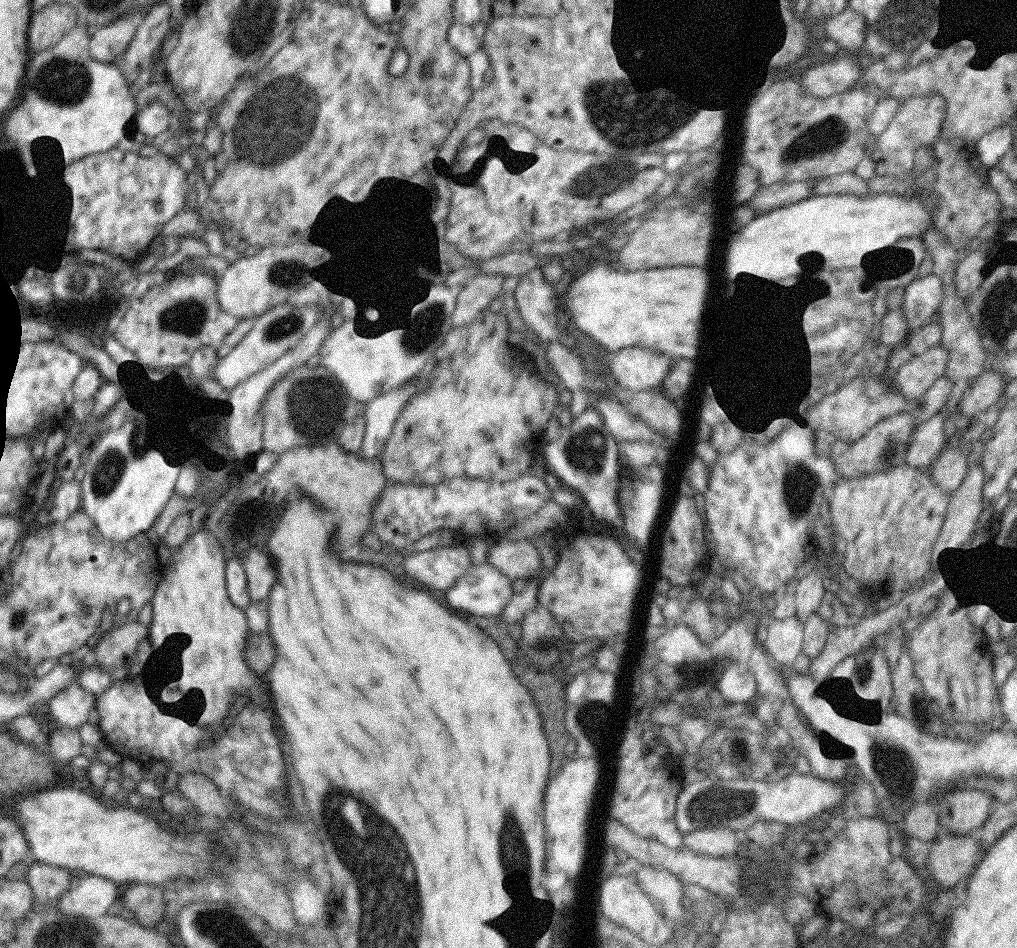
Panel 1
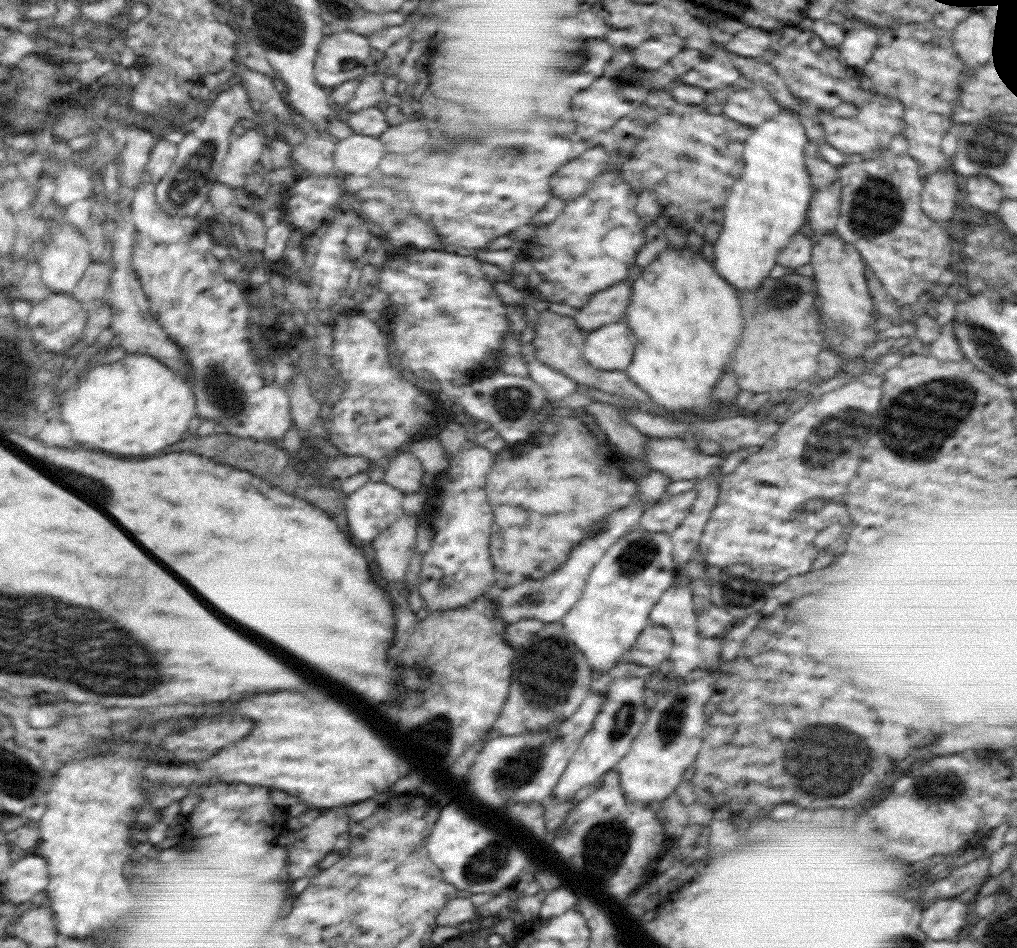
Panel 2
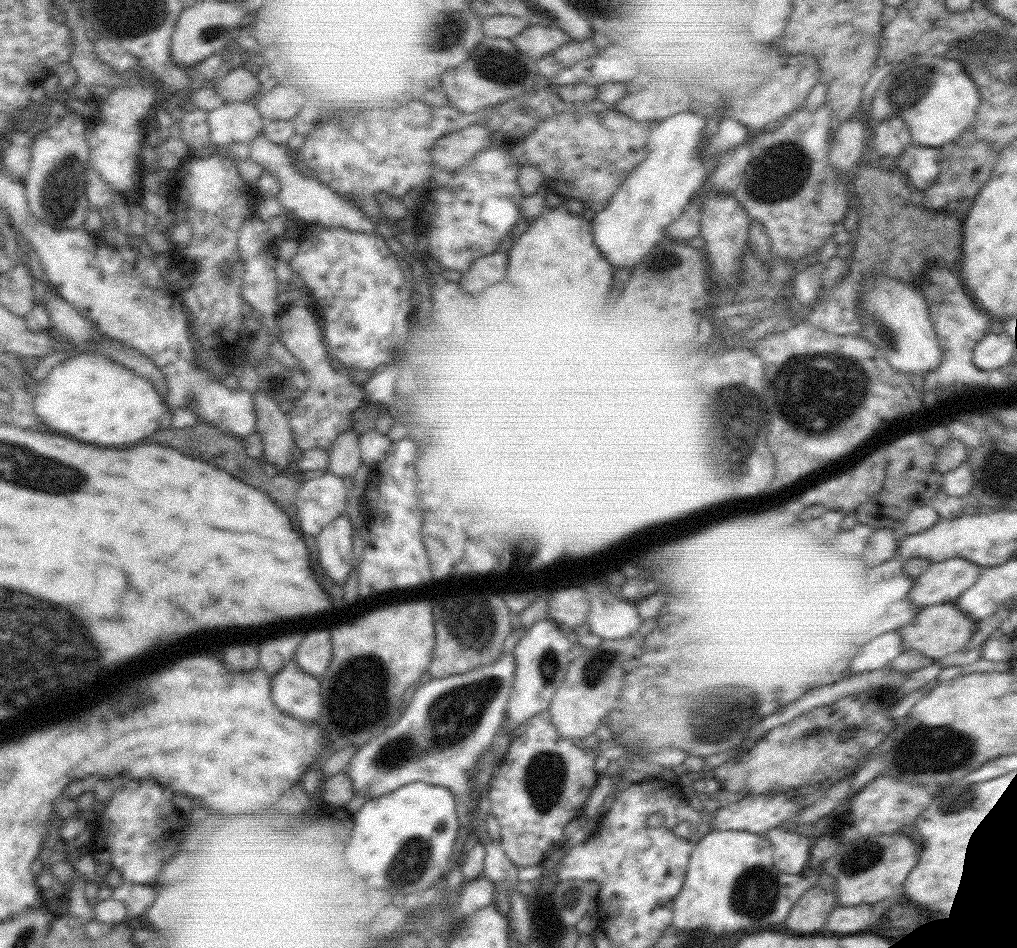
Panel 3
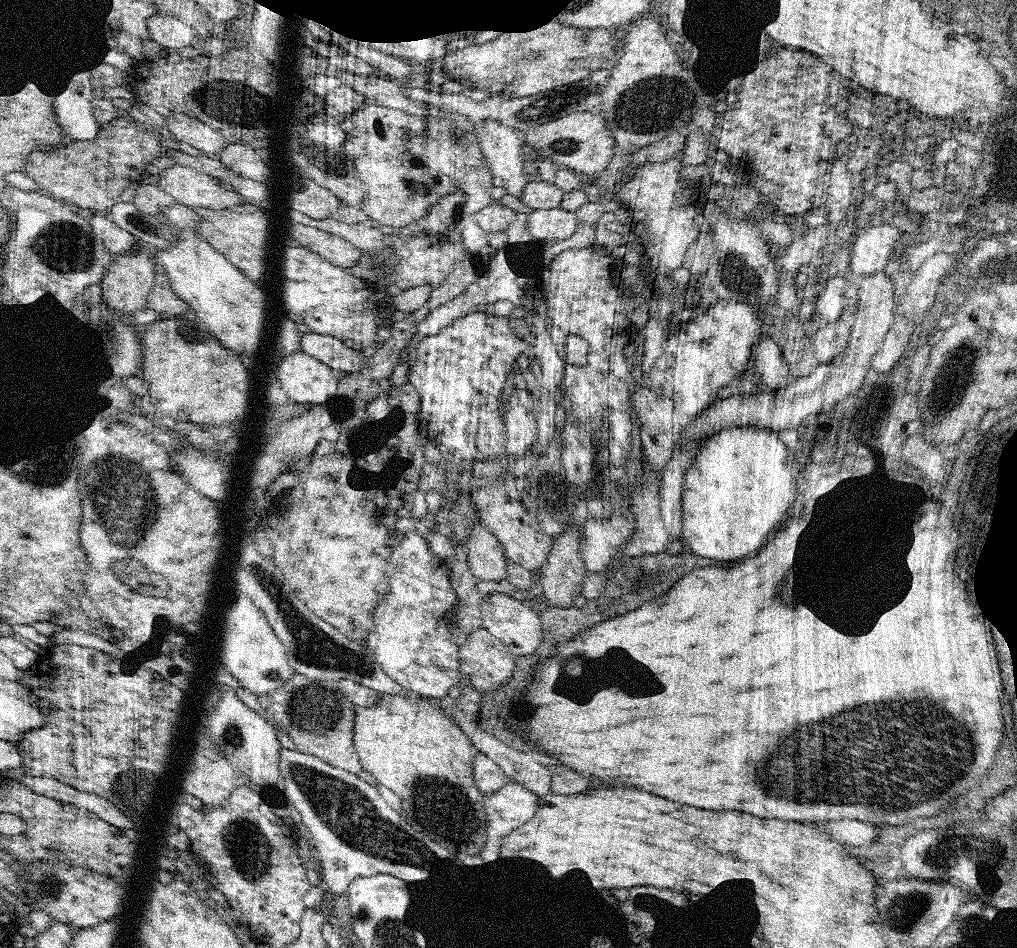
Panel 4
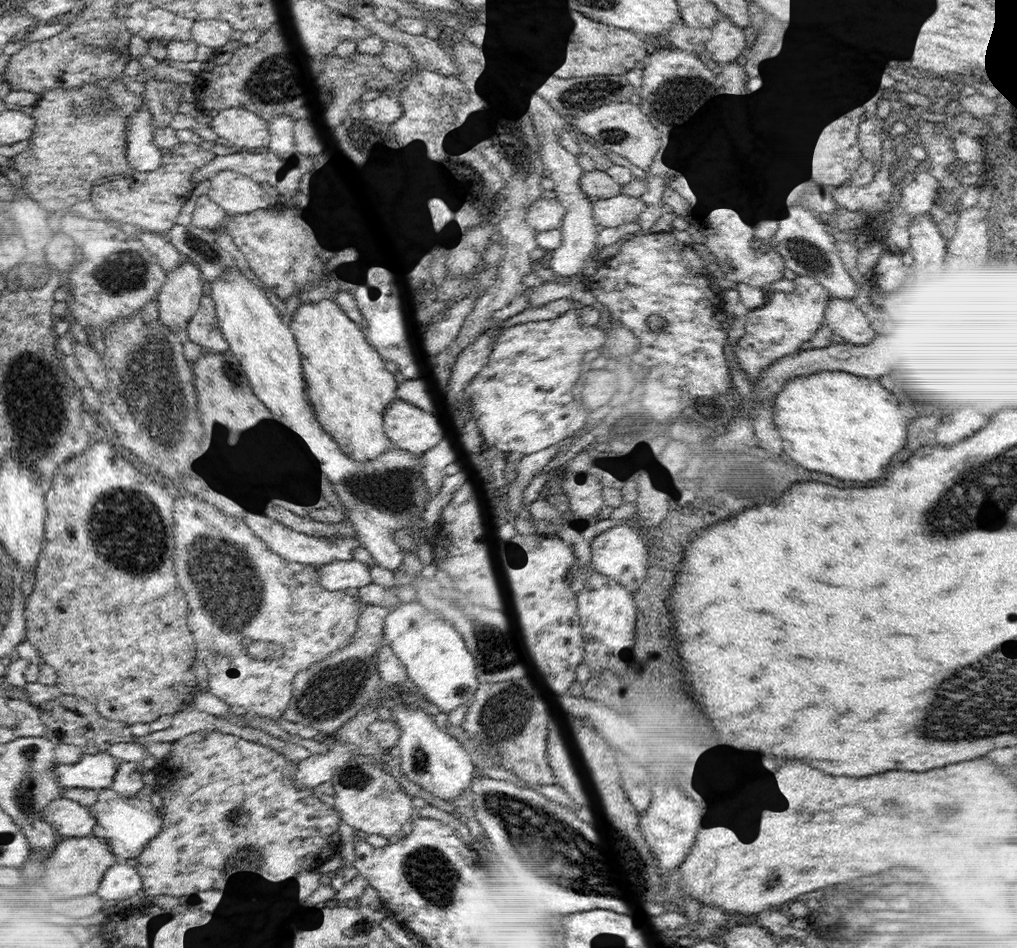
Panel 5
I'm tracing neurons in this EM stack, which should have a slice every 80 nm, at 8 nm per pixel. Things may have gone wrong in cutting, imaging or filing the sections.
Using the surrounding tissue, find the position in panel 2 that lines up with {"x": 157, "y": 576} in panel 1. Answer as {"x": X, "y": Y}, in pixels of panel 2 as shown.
{"x": 401, "y": 796}

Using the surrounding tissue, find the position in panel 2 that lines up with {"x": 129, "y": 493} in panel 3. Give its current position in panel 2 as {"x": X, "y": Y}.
{"x": 147, "y": 508}

